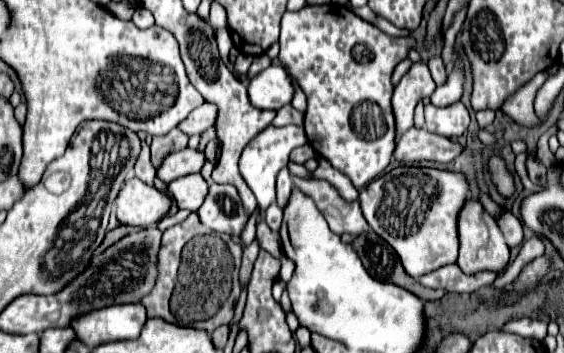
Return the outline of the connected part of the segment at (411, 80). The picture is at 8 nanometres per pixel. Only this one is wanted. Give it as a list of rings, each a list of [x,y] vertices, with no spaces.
[[[415,63],[411,67],[411,71],[407,75],[403,75],[403,79],[399,81],[399,85],[395,87],[395,93],[393,93],[393,111],[395,111],[395,121],[397,121],[397,137],[403,131],[407,131],[409,127],[413,127],[413,111],[415,111],[415,105],[423,97],[429,97],[433,91],[435,91],[435,81],[431,79],[431,73],[429,73],[429,69],[427,69],[425,63]]]

